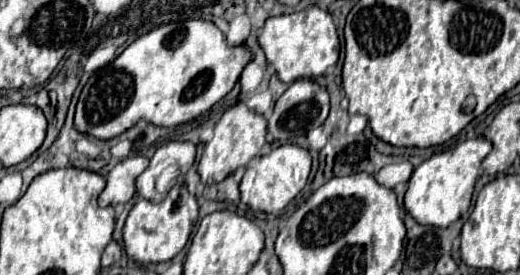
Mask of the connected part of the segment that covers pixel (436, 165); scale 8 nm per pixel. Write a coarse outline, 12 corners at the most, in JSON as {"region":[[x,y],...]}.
{"region":[[483,137],[415,167],[405,193],[419,225],[449,227],[471,207]]}

